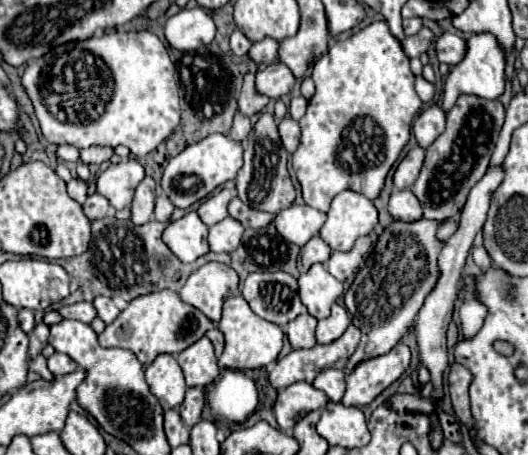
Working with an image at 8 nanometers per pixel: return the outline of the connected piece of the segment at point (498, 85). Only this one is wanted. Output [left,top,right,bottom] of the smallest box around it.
[442,34,506,112]

